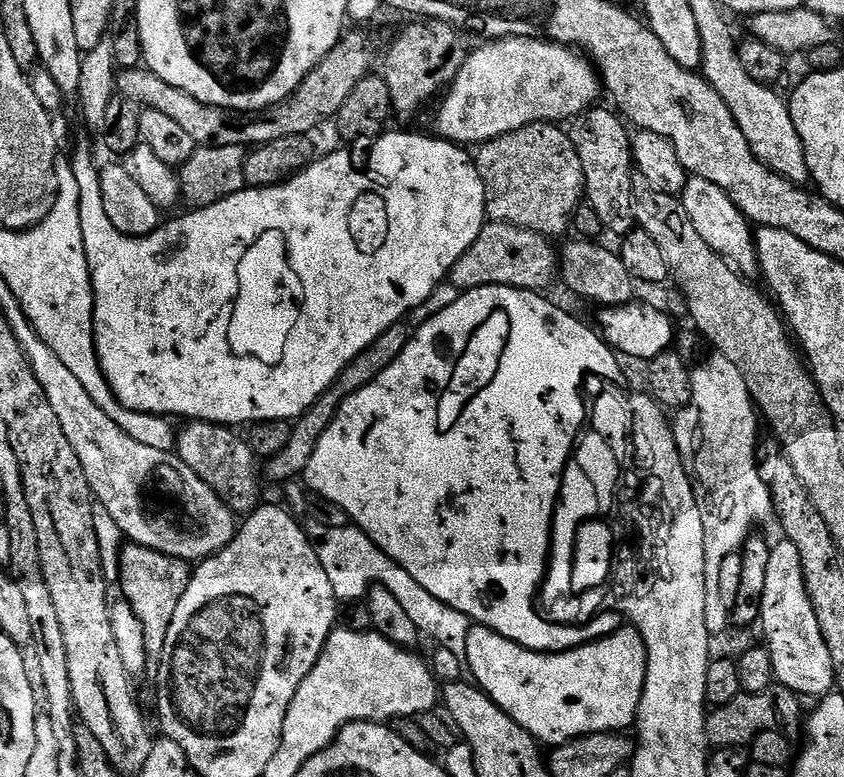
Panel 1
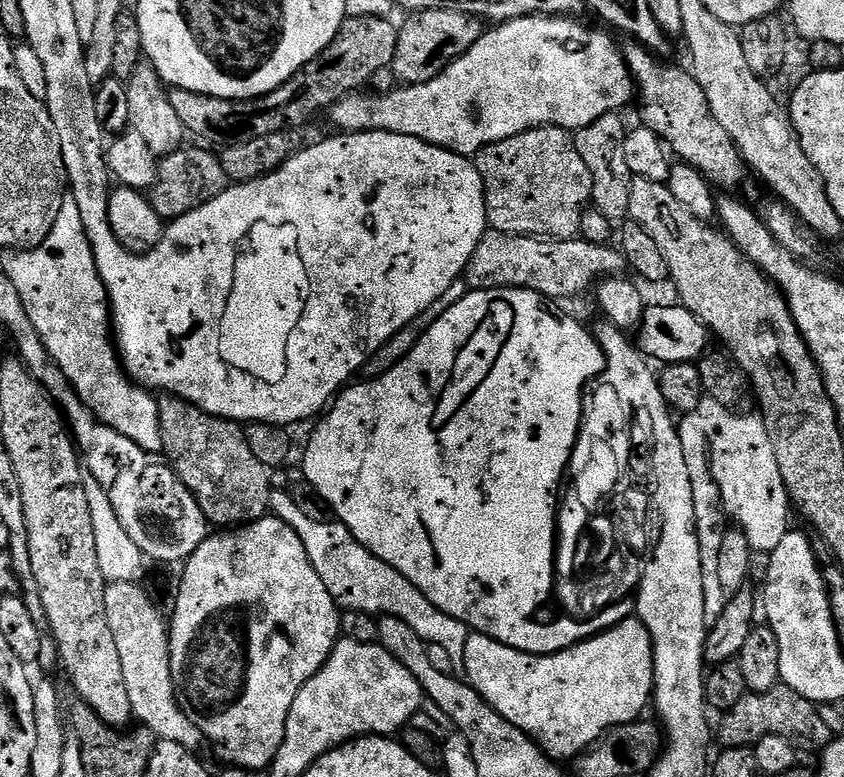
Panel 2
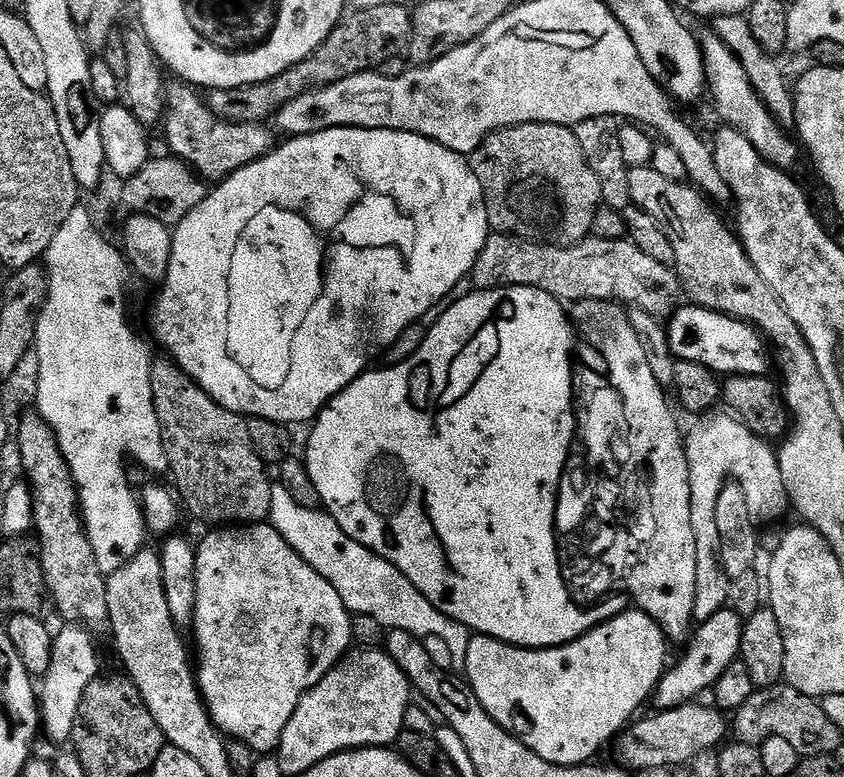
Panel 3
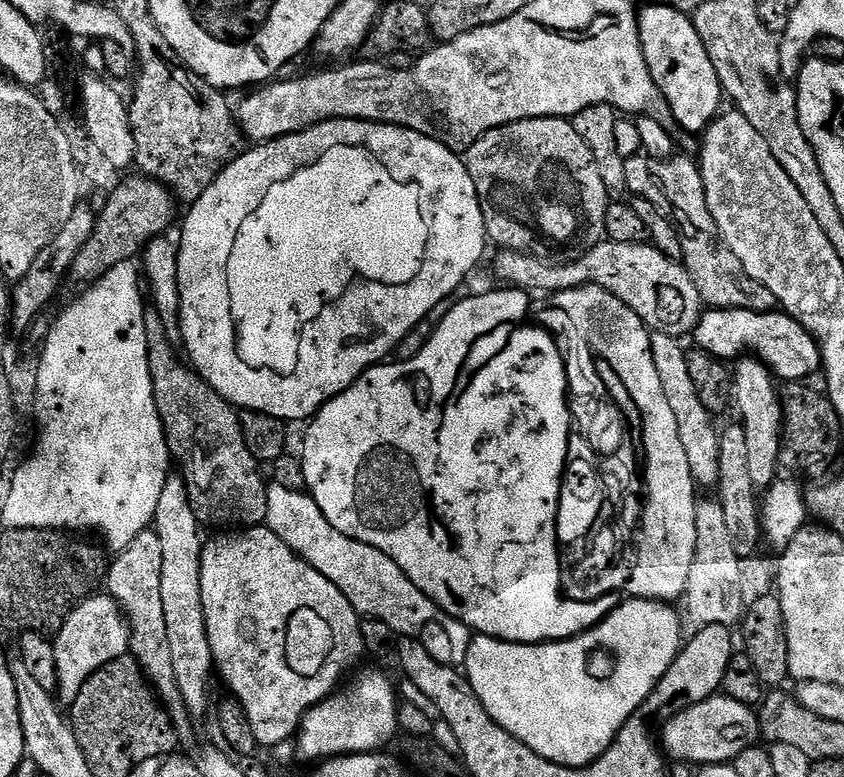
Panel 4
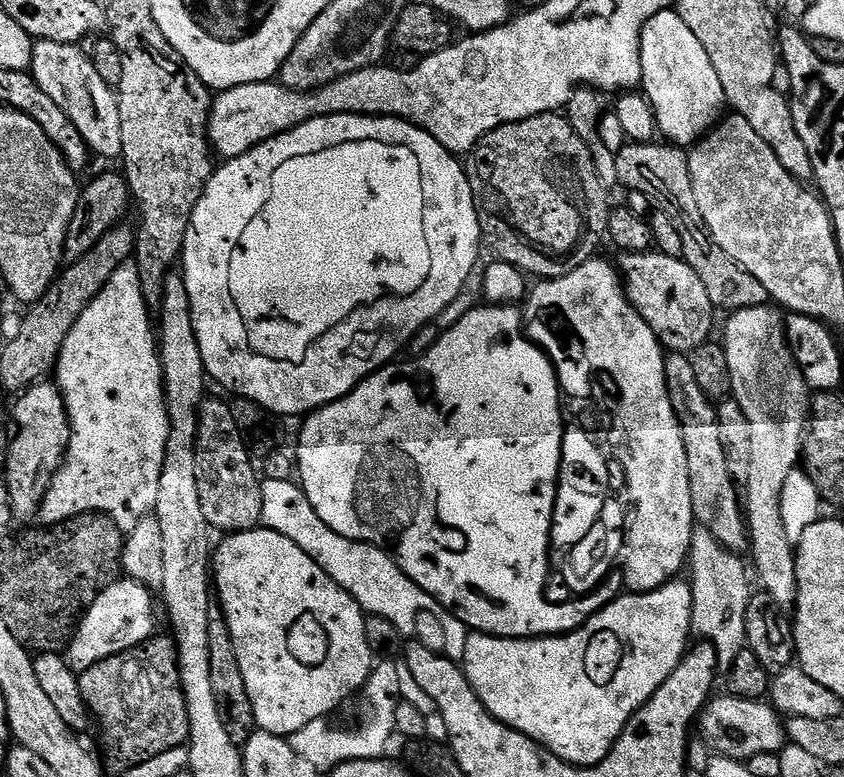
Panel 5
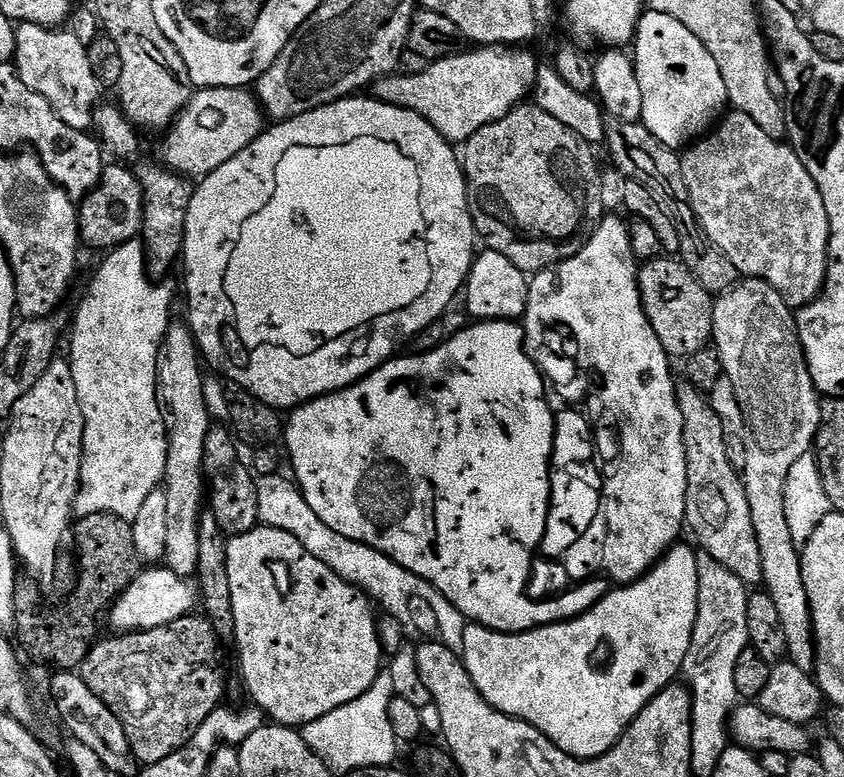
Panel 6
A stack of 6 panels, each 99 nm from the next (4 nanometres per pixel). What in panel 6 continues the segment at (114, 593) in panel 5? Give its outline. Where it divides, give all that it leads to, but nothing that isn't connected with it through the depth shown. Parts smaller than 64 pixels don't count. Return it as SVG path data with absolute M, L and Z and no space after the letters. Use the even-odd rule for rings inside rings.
M152 566L148 570L149 572L141 571L135 576L128 588L111 605L110 617L112 616L112 624L116 627L113 629L117 633L141 632L154 626L166 626L189 615L197 607L197 589L185 577L174 574L166 566Z

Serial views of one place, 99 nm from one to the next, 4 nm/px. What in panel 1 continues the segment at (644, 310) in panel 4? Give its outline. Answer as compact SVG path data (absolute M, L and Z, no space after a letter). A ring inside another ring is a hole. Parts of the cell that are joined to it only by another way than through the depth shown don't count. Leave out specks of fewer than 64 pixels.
M499 222L485 223L474 246L470 246L470 250L466 250L463 258L452 267L450 284L453 284L456 290L481 288L482 286L510 286L511 288L524 288L527 292L540 292L558 276L558 252L548 244L551 243L545 237L525 228Z

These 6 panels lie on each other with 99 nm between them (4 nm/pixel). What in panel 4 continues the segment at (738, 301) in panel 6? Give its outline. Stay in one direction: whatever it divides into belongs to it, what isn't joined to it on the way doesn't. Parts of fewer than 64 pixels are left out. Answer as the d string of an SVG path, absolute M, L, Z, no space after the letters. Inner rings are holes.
M744 358L734 368L734 408L740 411L739 423L746 430L747 459L750 462L750 482L758 490L766 490L778 476L780 462L780 432L784 429L784 407L780 405L777 381L763 364Z

